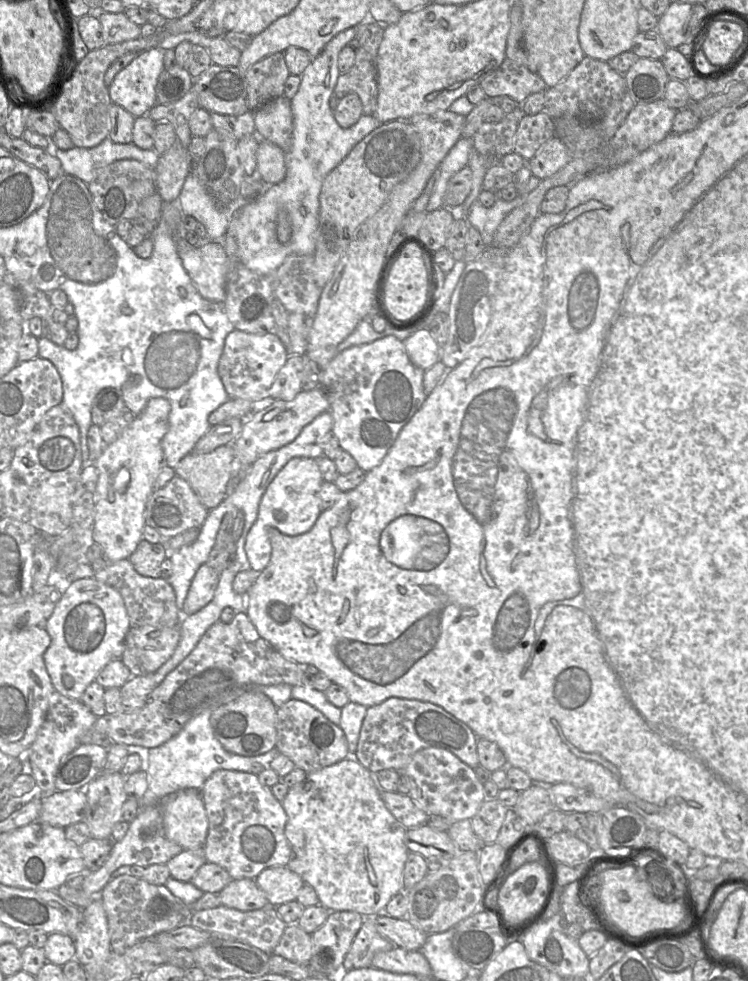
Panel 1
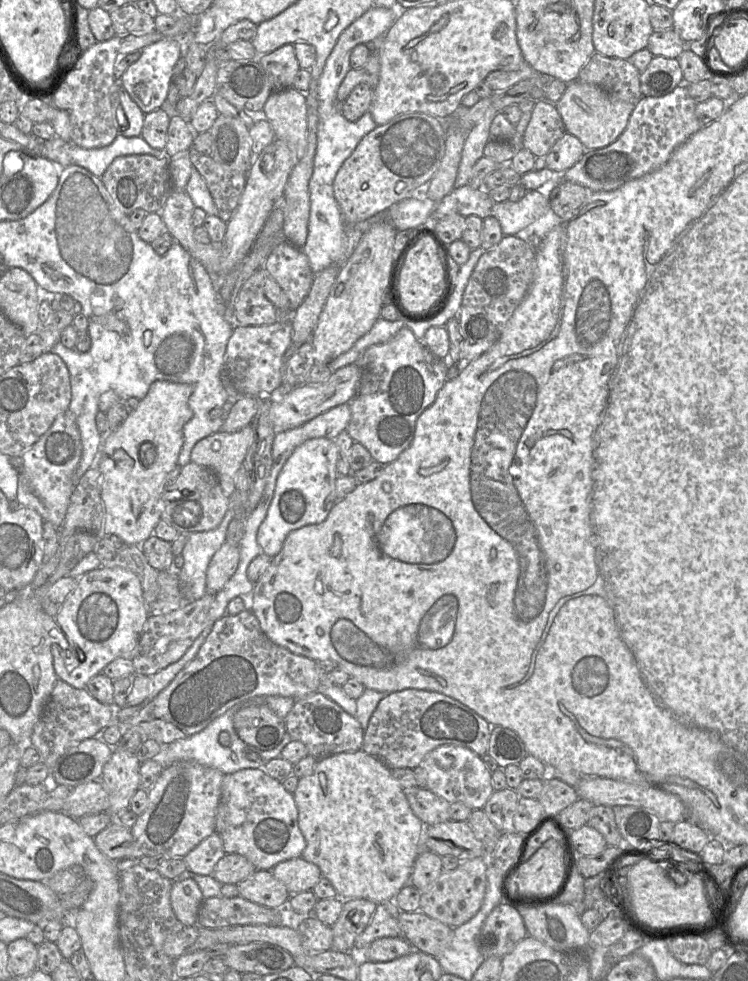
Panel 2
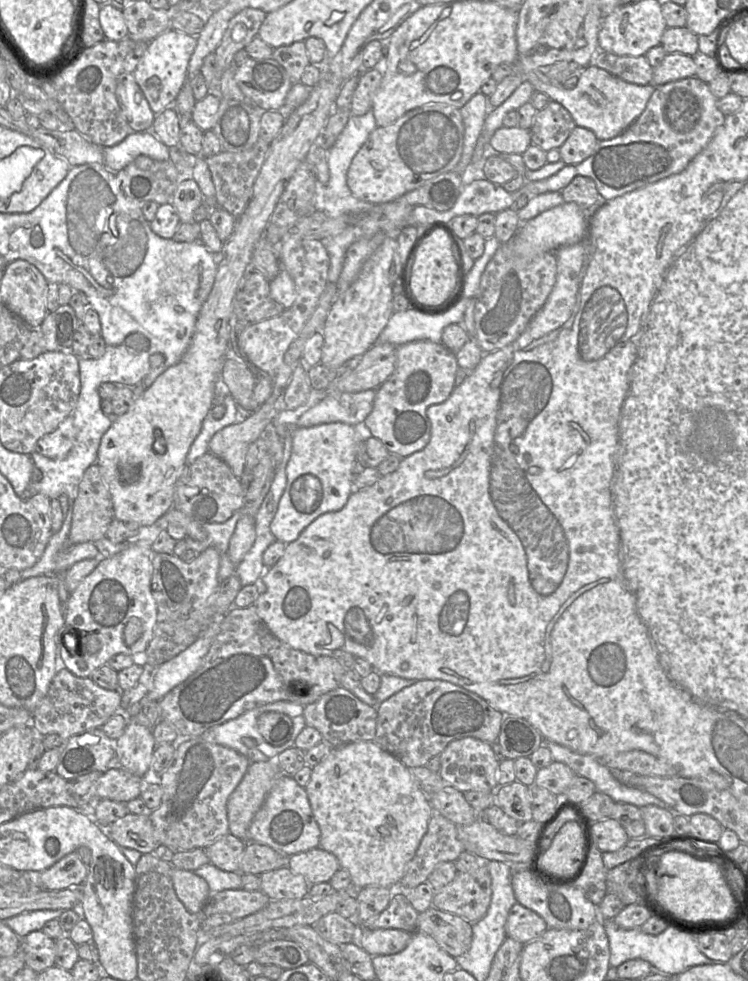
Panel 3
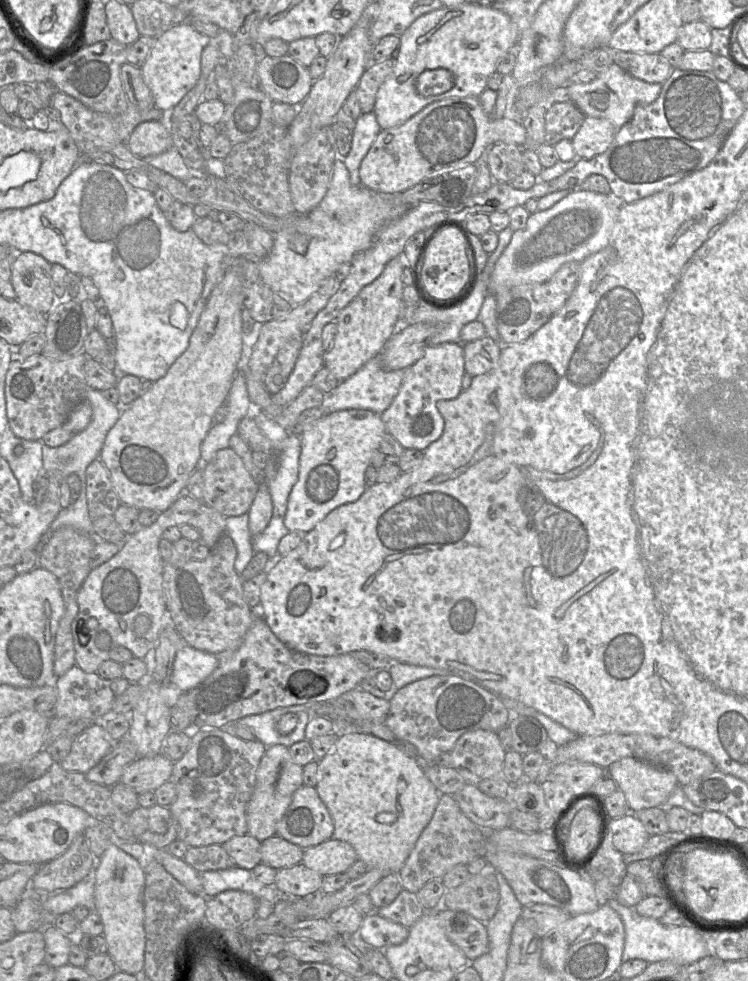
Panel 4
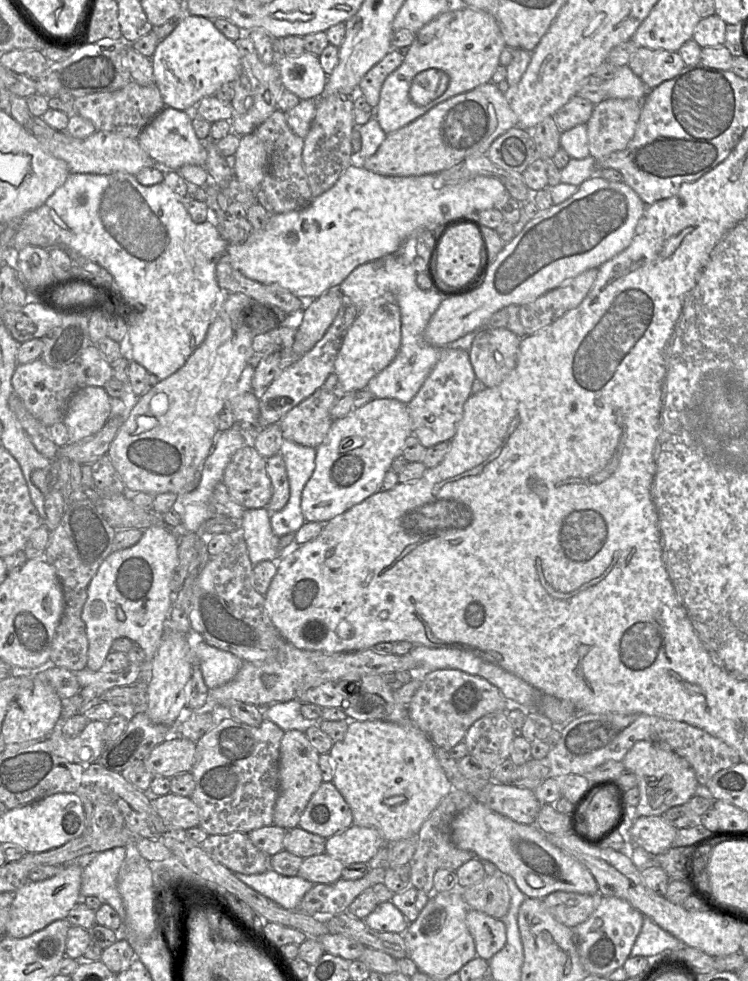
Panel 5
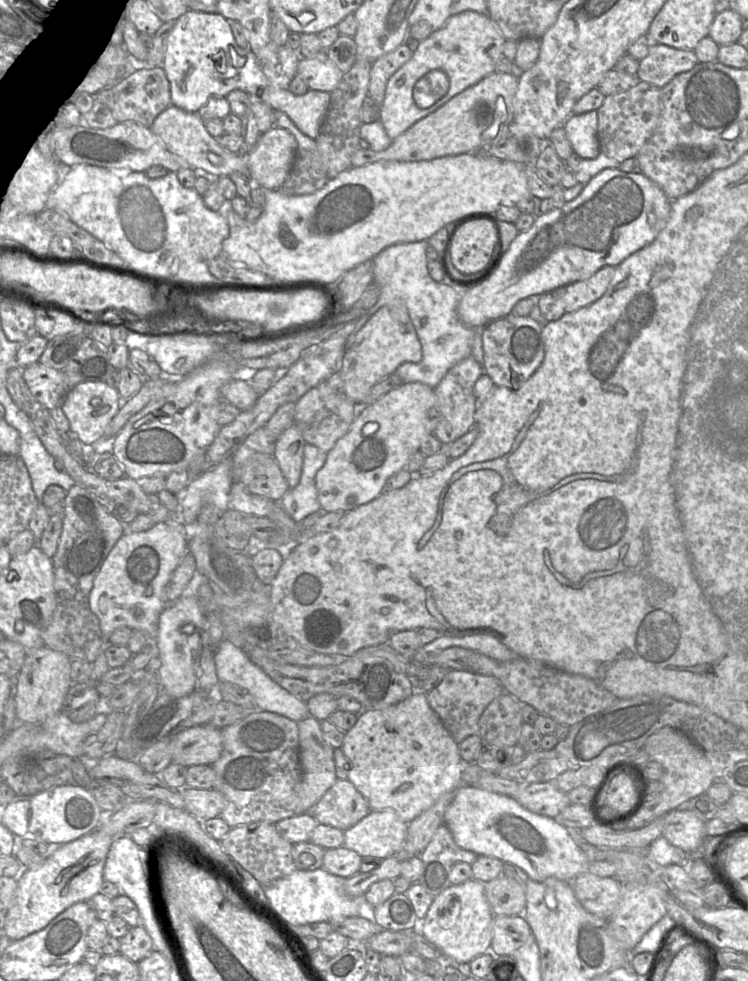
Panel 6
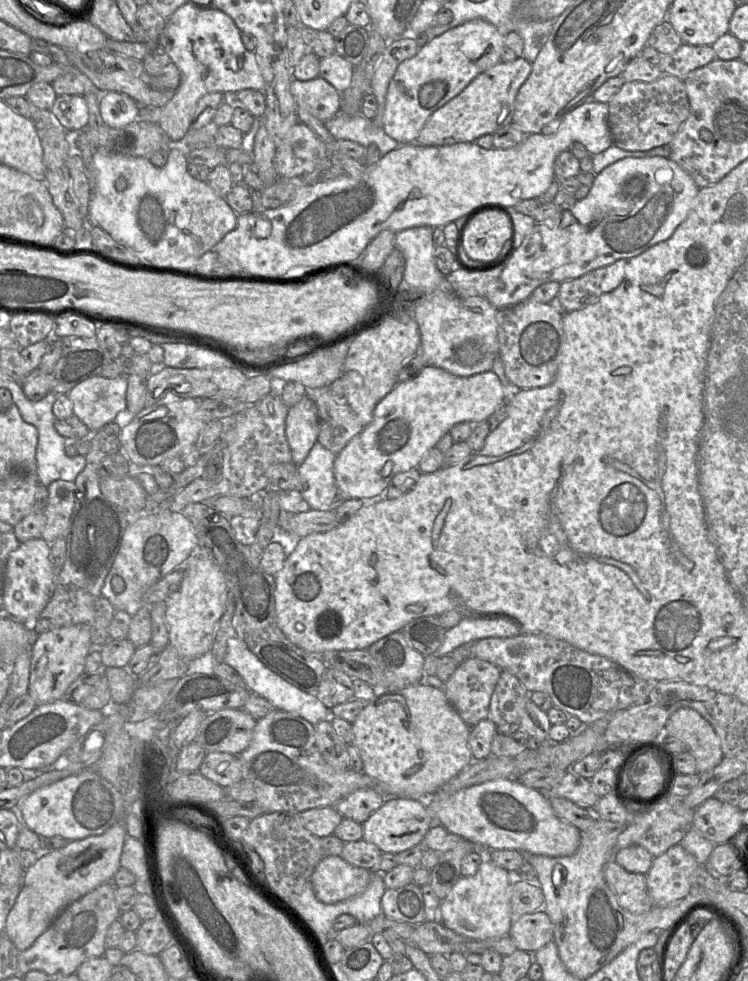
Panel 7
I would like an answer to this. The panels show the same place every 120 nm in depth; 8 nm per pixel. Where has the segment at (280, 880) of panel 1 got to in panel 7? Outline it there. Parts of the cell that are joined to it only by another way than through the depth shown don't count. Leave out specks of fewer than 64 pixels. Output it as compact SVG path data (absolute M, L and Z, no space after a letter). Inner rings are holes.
M387 797L383 805L362 823L362 839L376 845L382 853L397 854L420 844L434 824L425 800Z

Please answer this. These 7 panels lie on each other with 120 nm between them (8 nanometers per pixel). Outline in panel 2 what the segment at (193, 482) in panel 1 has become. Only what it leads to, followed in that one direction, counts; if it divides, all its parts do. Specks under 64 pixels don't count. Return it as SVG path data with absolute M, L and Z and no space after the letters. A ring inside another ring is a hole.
M254 424L236 432L218 431L198 441L191 451L191 462L211 469L223 493L230 498L235 477L256 436Z

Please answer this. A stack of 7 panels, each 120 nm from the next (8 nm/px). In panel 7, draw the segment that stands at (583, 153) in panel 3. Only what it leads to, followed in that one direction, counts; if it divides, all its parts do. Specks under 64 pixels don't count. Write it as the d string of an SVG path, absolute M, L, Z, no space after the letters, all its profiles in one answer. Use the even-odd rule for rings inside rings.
M663 75L653 82L628 82L608 102L608 124L613 145L644 151L668 144L690 115L690 103L681 78Z

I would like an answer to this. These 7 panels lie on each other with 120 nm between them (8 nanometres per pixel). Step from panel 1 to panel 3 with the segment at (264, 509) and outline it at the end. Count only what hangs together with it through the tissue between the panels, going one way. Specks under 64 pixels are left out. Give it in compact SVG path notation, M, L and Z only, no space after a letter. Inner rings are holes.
M332 422L312 427L295 427L292 429L292 453L286 468L287 484L280 499L278 510L270 528L279 541L290 544L319 516L328 512L341 510L354 491L353 466L357 461L359 443L362 439L372 437L368 430L359 423L355 426Z

